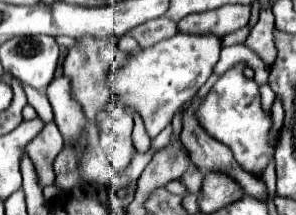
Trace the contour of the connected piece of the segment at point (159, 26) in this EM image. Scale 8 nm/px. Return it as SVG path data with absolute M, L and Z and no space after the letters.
M159 17L159 19L153 19L149 23L143 23L141 27L135 27L129 35L133 35L137 39L141 49L147 49L147 47L157 45L163 39L173 37L175 33L177 33L177 23L171 19Z

